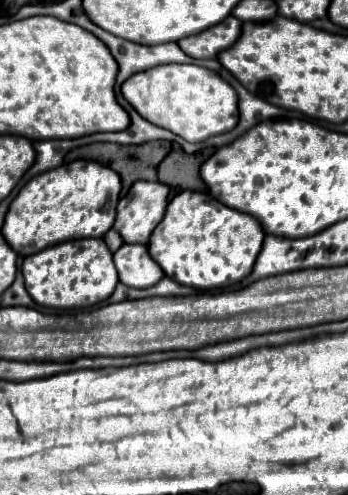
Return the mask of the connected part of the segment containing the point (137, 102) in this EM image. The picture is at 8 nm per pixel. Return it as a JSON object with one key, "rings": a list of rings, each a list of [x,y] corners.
{"rings":[[[171,63],[141,71],[121,85],[121,93],[143,119],[173,131],[189,143],[227,133],[239,123],[235,89],[219,73],[199,65]]]}

